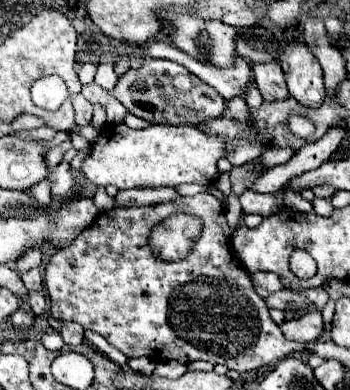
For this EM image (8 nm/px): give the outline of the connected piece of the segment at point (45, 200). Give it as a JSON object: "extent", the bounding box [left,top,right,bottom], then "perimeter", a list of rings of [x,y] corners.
{"extent":[31,180,51,206],"perimeter":[[[41,180],[41,182],[31,187],[33,197],[41,204],[41,206],[49,206],[51,204],[51,194],[49,194],[49,180]]]}

